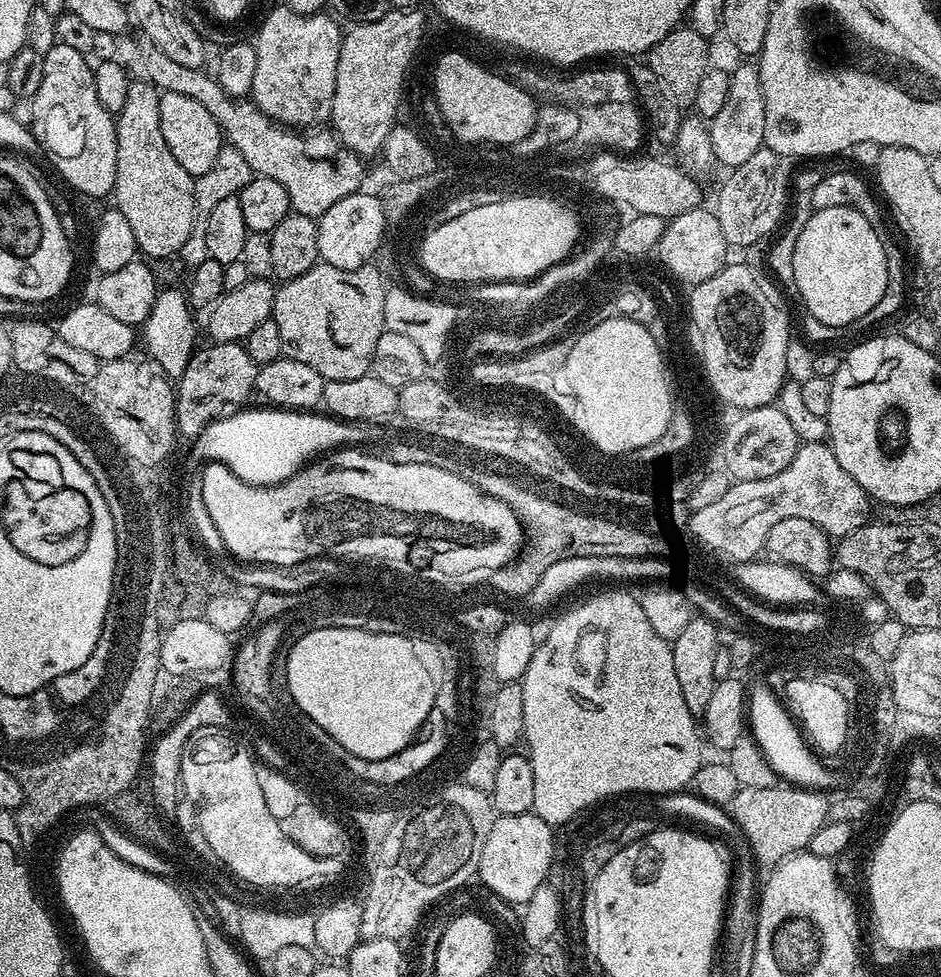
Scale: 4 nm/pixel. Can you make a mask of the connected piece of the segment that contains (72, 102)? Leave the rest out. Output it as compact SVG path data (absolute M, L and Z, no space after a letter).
M51 45L52 49L44 52L46 70L42 74L42 86L38 86L38 94L32 97L32 120L30 127L39 142L43 155L48 155L56 172L76 192L84 196L104 196L116 187L116 167L118 166L118 142L116 141L116 122L113 113L98 102L98 94L94 91L93 65L88 64L89 57L83 52L62 46Z

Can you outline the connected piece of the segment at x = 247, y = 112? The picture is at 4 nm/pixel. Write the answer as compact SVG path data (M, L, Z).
M141 35L136 44L144 59L143 77L160 92L186 94L194 102L202 102L206 111L218 122L223 139L250 162L250 170L257 176L274 178L282 182L286 194L290 194L292 212L319 218L342 198L353 196L361 191L364 180L365 161L342 143L331 130L297 130L277 124L257 104L248 98L233 98L222 90L222 86L211 71L194 66L182 66L173 62L167 54L162 54L150 38Z

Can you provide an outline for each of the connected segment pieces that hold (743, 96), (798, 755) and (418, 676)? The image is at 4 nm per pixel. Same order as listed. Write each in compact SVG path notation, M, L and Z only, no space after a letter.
M752 62L740 63L744 64L738 65L733 70L732 81L728 84L728 93L725 94L716 116L711 117L708 124L710 146L714 146L716 164L720 166L725 164L725 169L728 170L742 166L742 162L746 162L759 148L764 147L766 112L760 85L760 69Z
M764 684L756 685L748 694L748 726L751 737L759 744L759 748L768 759L769 764L779 779L797 787L808 787L809 784L830 784L836 778L818 766L818 762L810 756L807 739L803 736L799 725L791 717L789 709L781 699Z
M314 628L305 631L292 644L296 677L294 691L302 698L303 708L316 717L321 726L344 741L362 759L388 759L401 753L414 740L416 731L433 715L436 707L436 682L415 656L407 636L367 632L364 629Z

